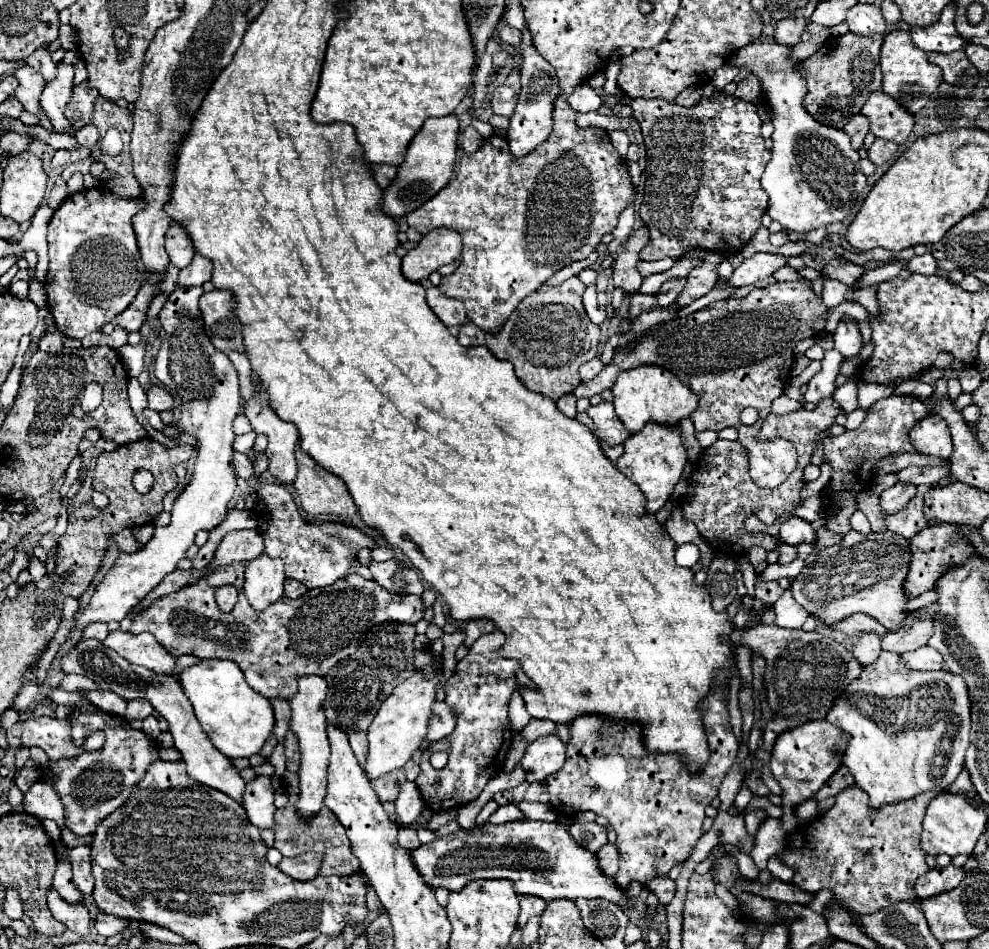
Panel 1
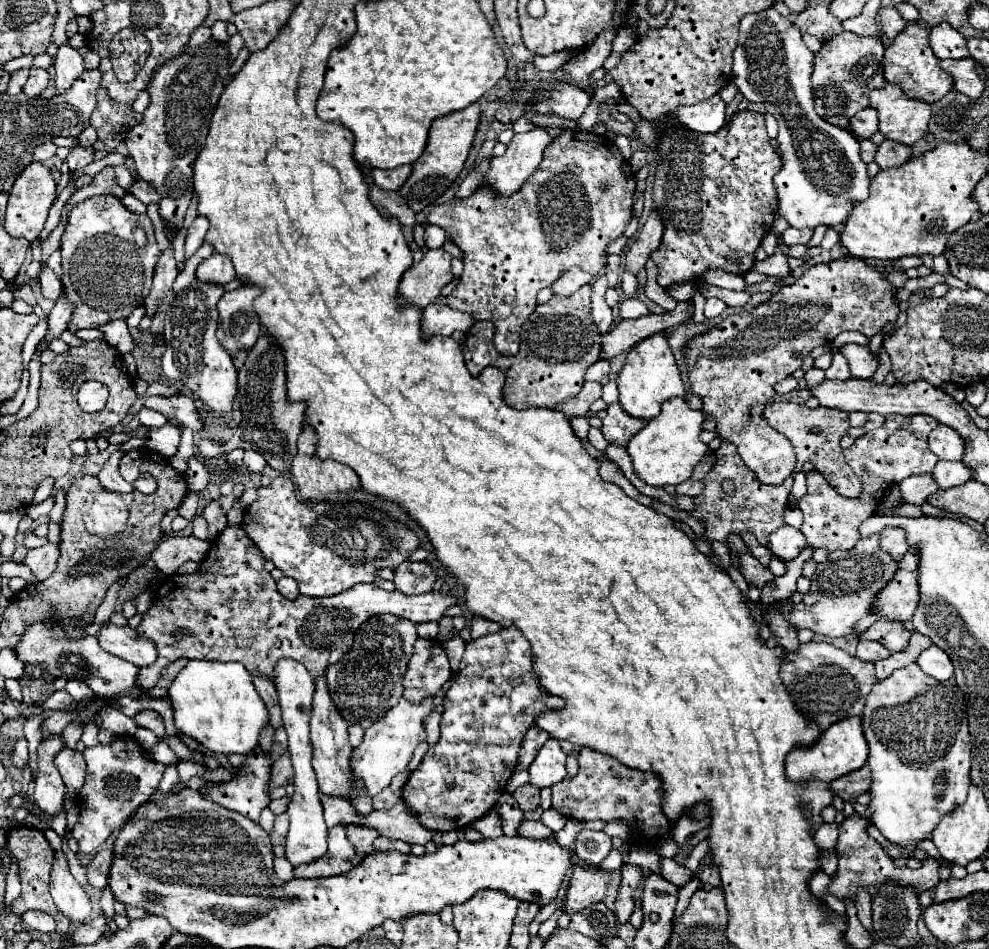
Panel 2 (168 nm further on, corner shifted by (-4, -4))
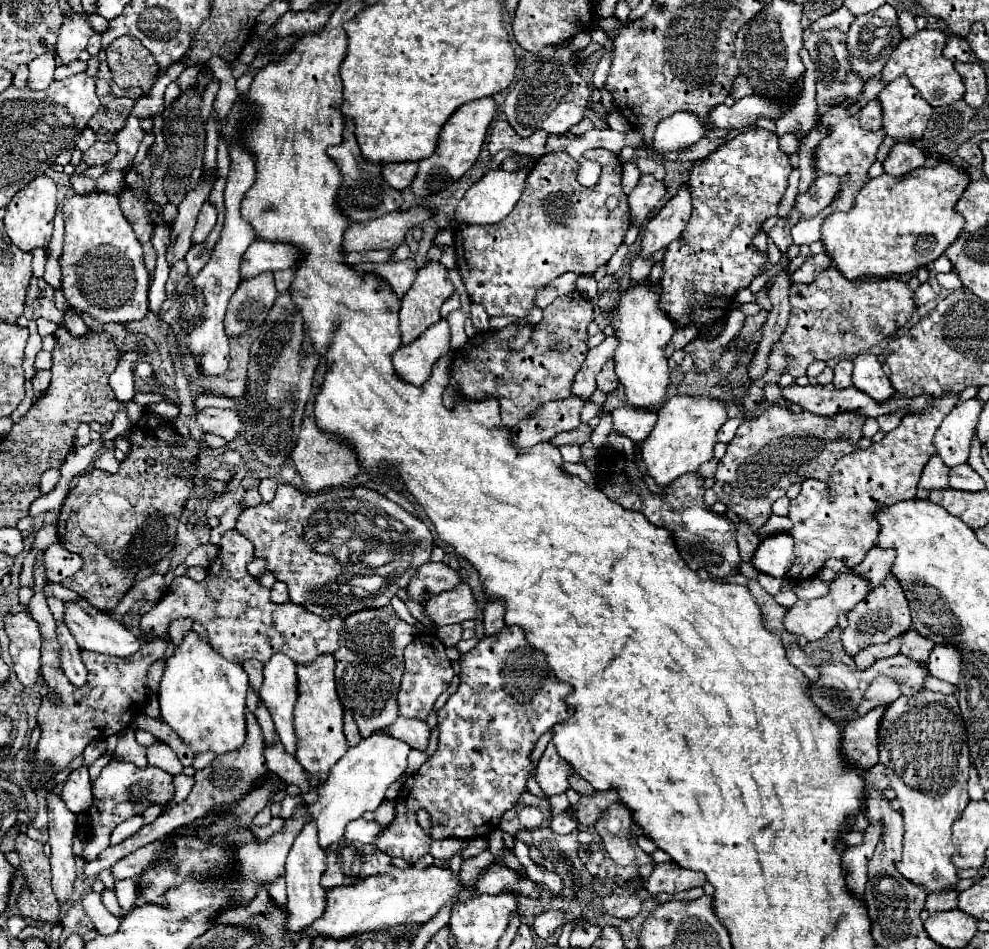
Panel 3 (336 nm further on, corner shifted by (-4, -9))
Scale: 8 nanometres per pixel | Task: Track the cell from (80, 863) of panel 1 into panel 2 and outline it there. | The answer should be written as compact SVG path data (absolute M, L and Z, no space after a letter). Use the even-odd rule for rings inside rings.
M100 851L92 857L90 865L86 867L88 885L94 889L104 889L108 885L108 869L112 861L112 851Z

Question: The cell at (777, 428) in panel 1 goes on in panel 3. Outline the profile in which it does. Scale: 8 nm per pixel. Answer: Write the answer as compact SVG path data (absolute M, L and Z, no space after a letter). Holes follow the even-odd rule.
M768 406L760 416L740 424L734 440L728 444L726 456L718 462L716 470L716 484L714 490L722 502L738 502L731 504L731 508L738 518L746 520L754 532L770 518L772 512L772 502L776 502L780 496L786 494L786 490L802 480L816 478L816 480L826 480L832 466L836 460L844 454L850 454L858 448L858 440L862 438L862 426L866 422L864 414L858 412L846 412L846 414L834 414L832 418L810 414L810 412L790 412L788 408L780 406ZM724 484L732 484L732 494L724 494Z

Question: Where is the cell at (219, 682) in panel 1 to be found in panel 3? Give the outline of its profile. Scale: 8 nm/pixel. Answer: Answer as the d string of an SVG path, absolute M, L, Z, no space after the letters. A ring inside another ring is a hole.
M194 630L186 632L180 646L166 660L166 670L160 680L158 700L162 720L176 730L176 734L200 752L224 754L238 750L246 738L246 690L248 676L238 662L226 660L212 646L208 636L198 636Z

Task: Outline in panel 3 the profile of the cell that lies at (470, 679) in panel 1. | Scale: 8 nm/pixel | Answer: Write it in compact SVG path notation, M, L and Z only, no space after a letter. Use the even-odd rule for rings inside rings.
M506 626L498 634L482 638L474 650L462 656L460 666L460 686L438 712L438 750L402 784L396 798L396 818L374 840L378 850L388 856L398 856L408 864L414 864L428 854L430 842L434 840L470 840L474 836L488 836L498 828L502 814L516 806L520 796L526 792L526 782L536 772L536 766L530 762L530 752L538 738L552 730L552 726L568 720L574 712L574 708L564 700L572 692L572 686L554 676L544 652L534 648L518 626ZM418 810L426 810L430 814L432 830L428 834L416 820Z

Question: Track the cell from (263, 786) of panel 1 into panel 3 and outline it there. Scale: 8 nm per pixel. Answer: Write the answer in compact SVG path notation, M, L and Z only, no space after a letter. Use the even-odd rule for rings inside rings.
M246 708L246 742L242 744L240 750L234 750L234 752L226 752L226 754L220 754L212 760L212 764L208 764L206 768L198 770L194 774L194 788L192 792L188 794L188 798L184 802L178 802L176 806L164 810L152 824L148 826L142 826L134 836L130 836L128 840L124 840L122 844L118 846L108 846L96 860L92 862L86 862L84 864L84 876L86 878L92 878L96 874L100 874L102 870L108 870L110 866L114 866L118 860L126 858L130 852L158 840L158 838L164 838L166 834L174 832L176 828L180 826L186 826L190 822L194 822L196 818L202 818L208 814L208 810L216 808L216 806L226 806L224 814L228 814L236 804L238 800L252 788L252 784L260 778L268 774L268 768L266 768L266 760L264 760L264 736L262 736L262 730L254 718L254 714Z

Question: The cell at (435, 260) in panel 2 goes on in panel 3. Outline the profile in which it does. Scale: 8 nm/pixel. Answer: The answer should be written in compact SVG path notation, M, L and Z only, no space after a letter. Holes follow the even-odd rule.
M430 262L418 270L414 284L406 292L400 304L400 330L402 330L402 344L412 344L426 328L430 328L440 318L440 306L454 294L454 284L448 278L448 270L440 262Z

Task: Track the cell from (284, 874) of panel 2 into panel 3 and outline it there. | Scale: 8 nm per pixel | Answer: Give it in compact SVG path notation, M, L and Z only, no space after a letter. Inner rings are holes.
M278 878L278 882L274 886L270 886L268 894L272 896L272 900L276 900L276 906L284 908L286 906L286 886L284 886L284 878Z

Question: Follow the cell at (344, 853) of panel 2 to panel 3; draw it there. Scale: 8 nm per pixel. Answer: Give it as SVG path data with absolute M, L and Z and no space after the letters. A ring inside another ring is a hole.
M342 840L326 850L328 854L328 870L322 876L322 886L326 890L336 886L352 886L360 880L386 874L390 866L390 856L382 854L374 844L360 844Z

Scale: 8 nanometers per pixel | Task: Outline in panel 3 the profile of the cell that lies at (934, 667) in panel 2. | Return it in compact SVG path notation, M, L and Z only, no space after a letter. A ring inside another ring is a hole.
M938 644L930 654L928 670L932 676L940 680L958 684L960 670L962 670L962 652L950 644Z

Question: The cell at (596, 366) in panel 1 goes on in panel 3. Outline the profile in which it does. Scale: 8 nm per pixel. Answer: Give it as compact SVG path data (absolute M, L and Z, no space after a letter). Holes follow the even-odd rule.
M608 360L602 370L596 374L596 384L598 384L598 390L602 390L604 394L610 394L610 392L616 392L620 382L618 382L618 376L614 374L614 362Z

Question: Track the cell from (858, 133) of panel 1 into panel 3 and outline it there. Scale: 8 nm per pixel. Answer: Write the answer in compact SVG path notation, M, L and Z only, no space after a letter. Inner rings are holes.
M878 98L870 100L860 110L860 122L866 126L866 130L878 130L878 128L882 128L882 106L878 104Z

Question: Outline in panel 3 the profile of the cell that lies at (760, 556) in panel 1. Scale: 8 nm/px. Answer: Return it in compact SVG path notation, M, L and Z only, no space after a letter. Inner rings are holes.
M740 526L738 532L736 532L736 542L738 542L738 550L740 550L740 556L750 562L754 550L758 548L760 544L760 538L748 528L748 526Z

